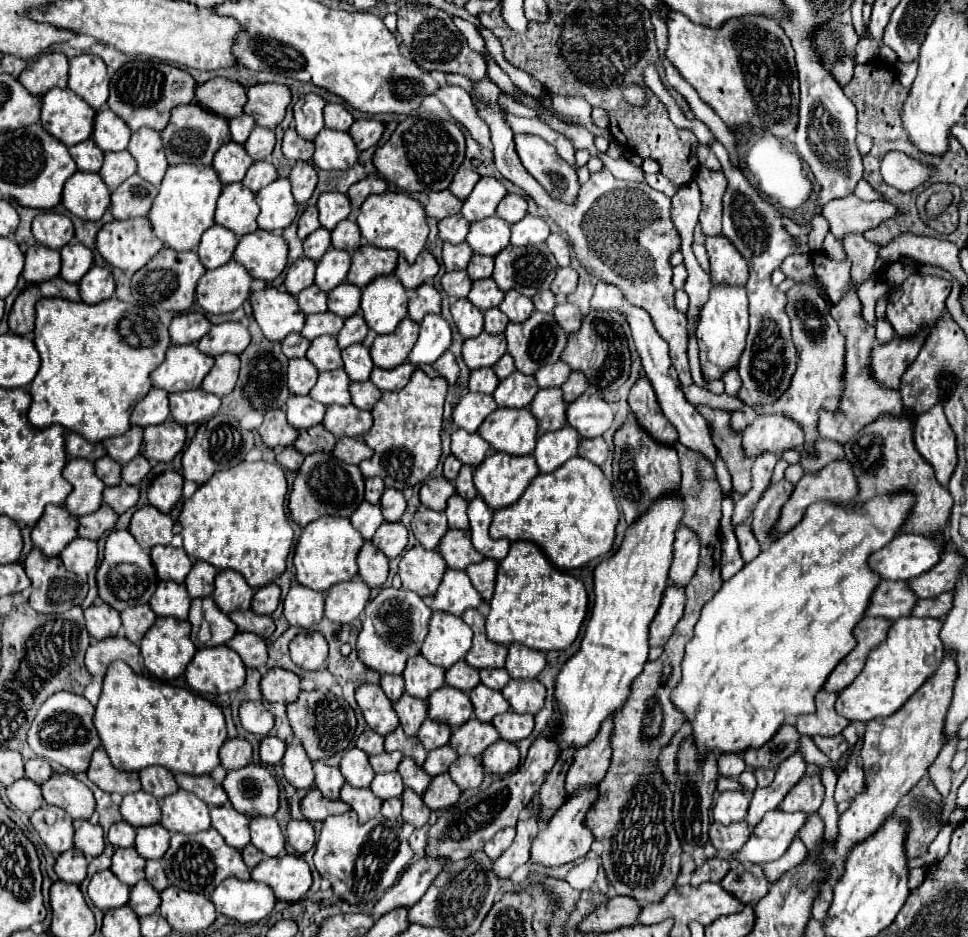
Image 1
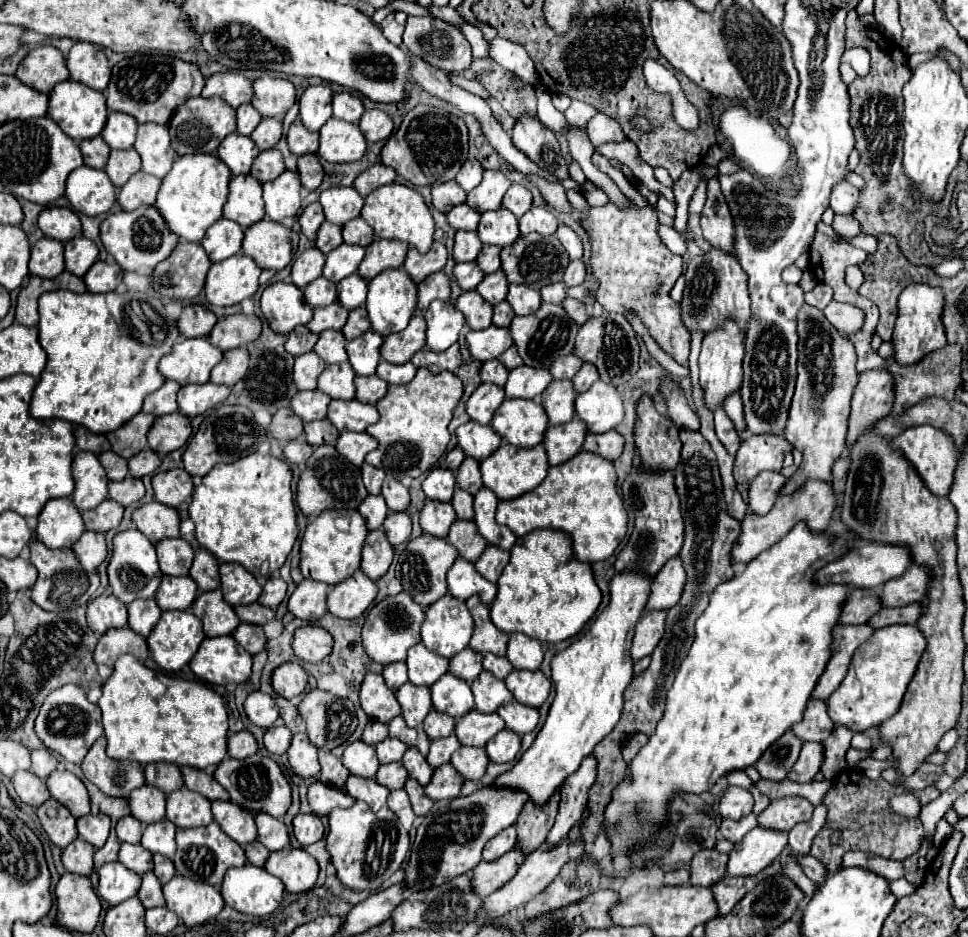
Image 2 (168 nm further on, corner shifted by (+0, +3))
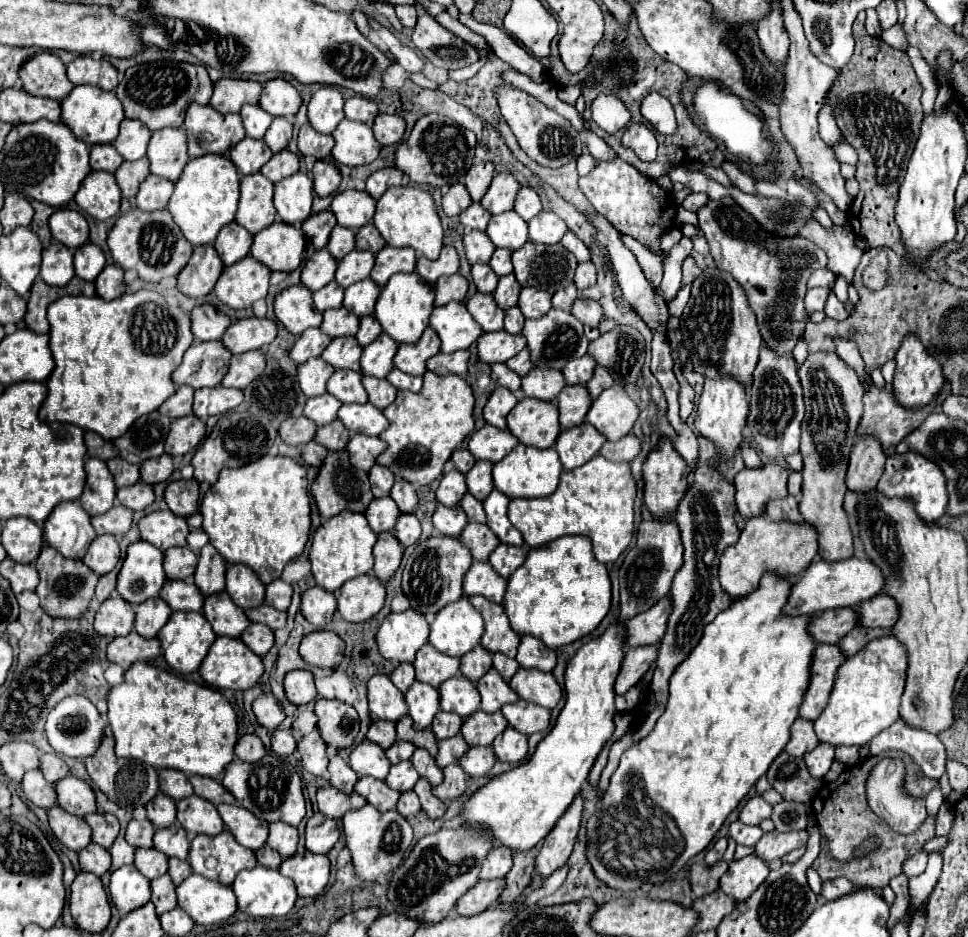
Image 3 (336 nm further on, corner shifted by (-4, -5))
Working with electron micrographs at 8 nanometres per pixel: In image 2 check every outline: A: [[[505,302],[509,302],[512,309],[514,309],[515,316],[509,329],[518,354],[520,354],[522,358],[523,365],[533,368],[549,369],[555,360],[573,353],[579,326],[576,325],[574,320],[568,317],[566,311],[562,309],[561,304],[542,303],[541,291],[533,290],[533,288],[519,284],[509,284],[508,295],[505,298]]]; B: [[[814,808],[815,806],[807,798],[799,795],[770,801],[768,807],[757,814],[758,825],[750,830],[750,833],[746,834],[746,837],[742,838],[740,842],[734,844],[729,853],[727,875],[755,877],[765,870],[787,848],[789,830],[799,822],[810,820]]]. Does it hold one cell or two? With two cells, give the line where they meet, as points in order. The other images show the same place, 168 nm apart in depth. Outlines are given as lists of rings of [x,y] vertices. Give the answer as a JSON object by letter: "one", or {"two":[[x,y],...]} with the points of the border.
{"A":{"two":[[543,303],[532,313],[515,315]]},"B":{"two":[[758,825],[773,828],[788,831]]}}

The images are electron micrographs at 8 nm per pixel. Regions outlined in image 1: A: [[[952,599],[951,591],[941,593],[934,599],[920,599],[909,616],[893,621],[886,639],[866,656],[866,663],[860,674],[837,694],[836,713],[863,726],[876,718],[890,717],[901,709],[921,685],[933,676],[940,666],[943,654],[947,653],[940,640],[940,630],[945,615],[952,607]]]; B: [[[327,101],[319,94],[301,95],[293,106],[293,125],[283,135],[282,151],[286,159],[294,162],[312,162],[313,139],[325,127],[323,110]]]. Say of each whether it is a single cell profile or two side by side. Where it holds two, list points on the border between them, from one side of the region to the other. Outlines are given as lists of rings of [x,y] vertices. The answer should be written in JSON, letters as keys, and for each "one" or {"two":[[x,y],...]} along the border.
{"A":{"two":[[909,616],[940,617],[942,619]]},"B":{"two":[[294,125],[295,130],[303,138],[312,141]]}}

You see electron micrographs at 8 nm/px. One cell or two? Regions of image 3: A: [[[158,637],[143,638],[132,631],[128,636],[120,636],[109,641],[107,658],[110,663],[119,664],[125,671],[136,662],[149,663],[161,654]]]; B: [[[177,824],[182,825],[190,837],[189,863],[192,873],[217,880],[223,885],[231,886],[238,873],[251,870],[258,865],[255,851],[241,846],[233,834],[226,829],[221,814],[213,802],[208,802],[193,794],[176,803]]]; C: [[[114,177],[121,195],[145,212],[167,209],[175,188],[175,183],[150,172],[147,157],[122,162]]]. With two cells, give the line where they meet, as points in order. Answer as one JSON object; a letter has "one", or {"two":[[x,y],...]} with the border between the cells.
{"A":"one","B":{"two":[[227,829],[215,835],[198,834],[190,838]]},"C":{"two":[[151,173],[139,185],[133,202]]}}

